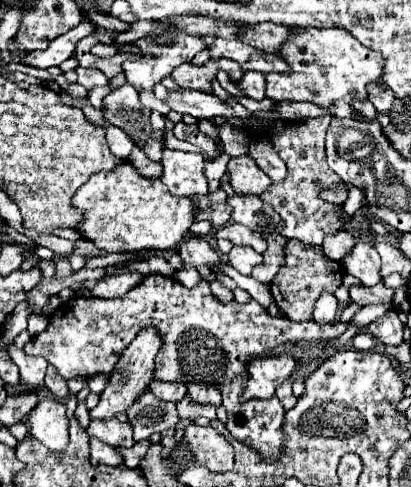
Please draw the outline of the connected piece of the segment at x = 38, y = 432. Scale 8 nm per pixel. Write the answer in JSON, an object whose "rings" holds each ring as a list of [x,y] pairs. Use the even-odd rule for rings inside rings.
{"rings":[[[53,398],[39,400],[37,406],[27,414],[27,428],[29,434],[47,448],[63,450],[69,442],[69,418],[65,416],[65,404]]]}

